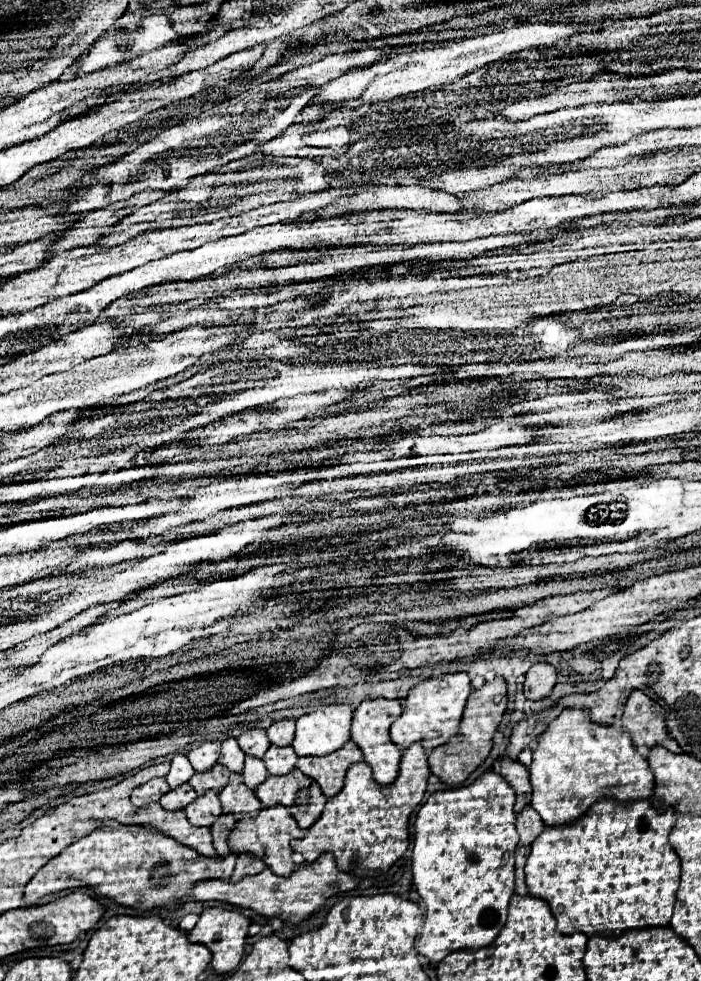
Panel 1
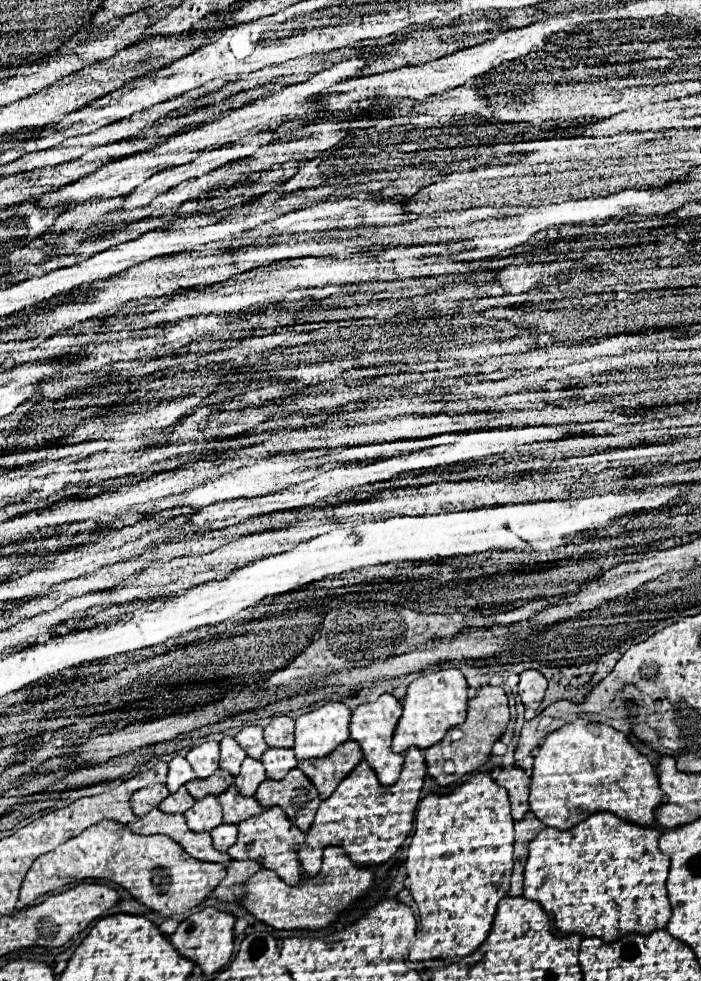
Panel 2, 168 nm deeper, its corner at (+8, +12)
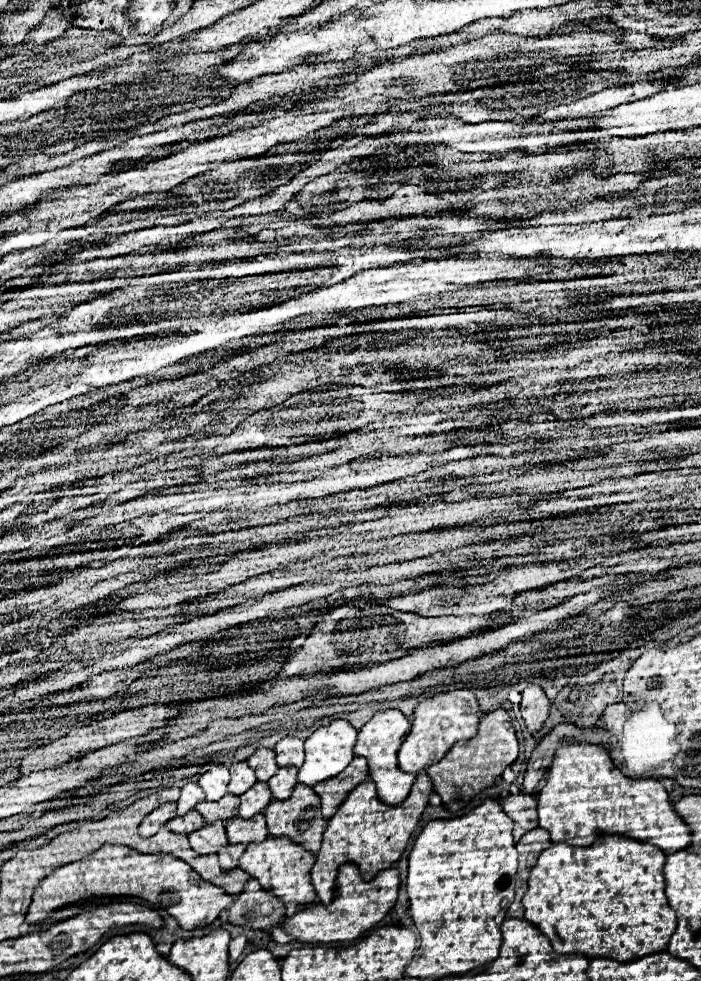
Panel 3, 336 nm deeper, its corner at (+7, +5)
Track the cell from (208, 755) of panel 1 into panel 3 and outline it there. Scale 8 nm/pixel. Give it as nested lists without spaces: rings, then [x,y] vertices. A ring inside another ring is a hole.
[[[209,764],[207,770],[199,776],[199,786],[205,790],[207,800],[217,802],[227,794],[229,768],[225,764]]]

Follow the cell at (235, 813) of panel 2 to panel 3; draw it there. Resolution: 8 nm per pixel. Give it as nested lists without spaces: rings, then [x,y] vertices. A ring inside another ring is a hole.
[[[253,816],[251,820],[235,818],[227,822],[227,836],[231,844],[251,844],[251,842],[263,842],[269,832],[265,826],[265,816]]]

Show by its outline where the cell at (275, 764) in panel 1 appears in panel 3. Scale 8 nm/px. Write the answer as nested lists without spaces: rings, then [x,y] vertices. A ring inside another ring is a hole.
[[[279,768],[279,772],[267,782],[275,800],[287,800],[297,784],[297,770],[295,768]]]

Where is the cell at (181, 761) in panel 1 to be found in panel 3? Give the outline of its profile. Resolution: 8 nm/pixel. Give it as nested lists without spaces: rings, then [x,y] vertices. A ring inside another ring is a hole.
[[[189,782],[181,788],[181,798],[177,802],[177,812],[179,816],[185,816],[189,810],[193,810],[199,802],[205,800],[205,792],[195,784],[195,782]]]

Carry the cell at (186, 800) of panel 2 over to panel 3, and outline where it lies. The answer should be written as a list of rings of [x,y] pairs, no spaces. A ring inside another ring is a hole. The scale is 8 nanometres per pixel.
[[[191,810],[191,812],[187,812],[187,816],[177,816],[171,824],[165,824],[171,832],[177,832],[177,834],[183,834],[183,836],[187,836],[187,834],[191,834],[191,832],[195,832],[197,828],[201,828],[201,826],[205,826],[203,824],[203,818],[199,816],[199,812],[197,810]]]

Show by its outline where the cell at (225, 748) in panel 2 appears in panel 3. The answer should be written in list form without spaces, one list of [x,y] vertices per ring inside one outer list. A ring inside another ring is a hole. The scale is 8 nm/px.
[[[235,762],[231,764],[231,782],[229,782],[229,792],[235,796],[245,794],[257,780],[255,780],[255,772],[251,772],[251,768],[247,768],[245,762]]]

